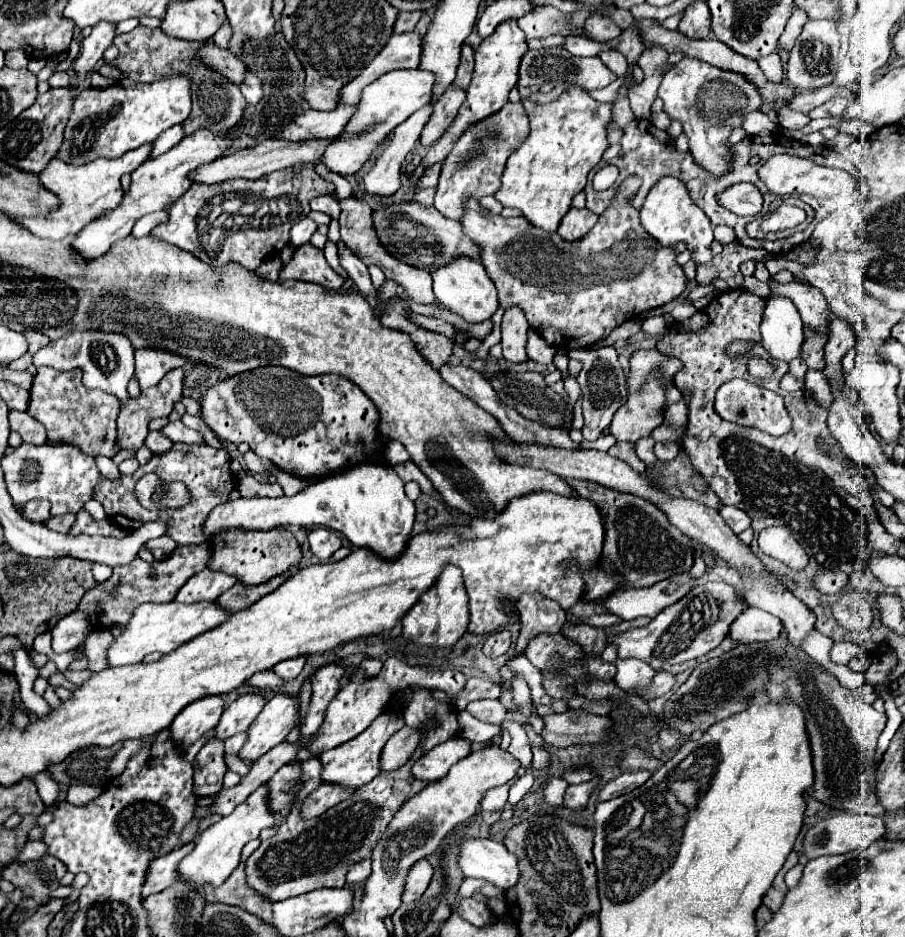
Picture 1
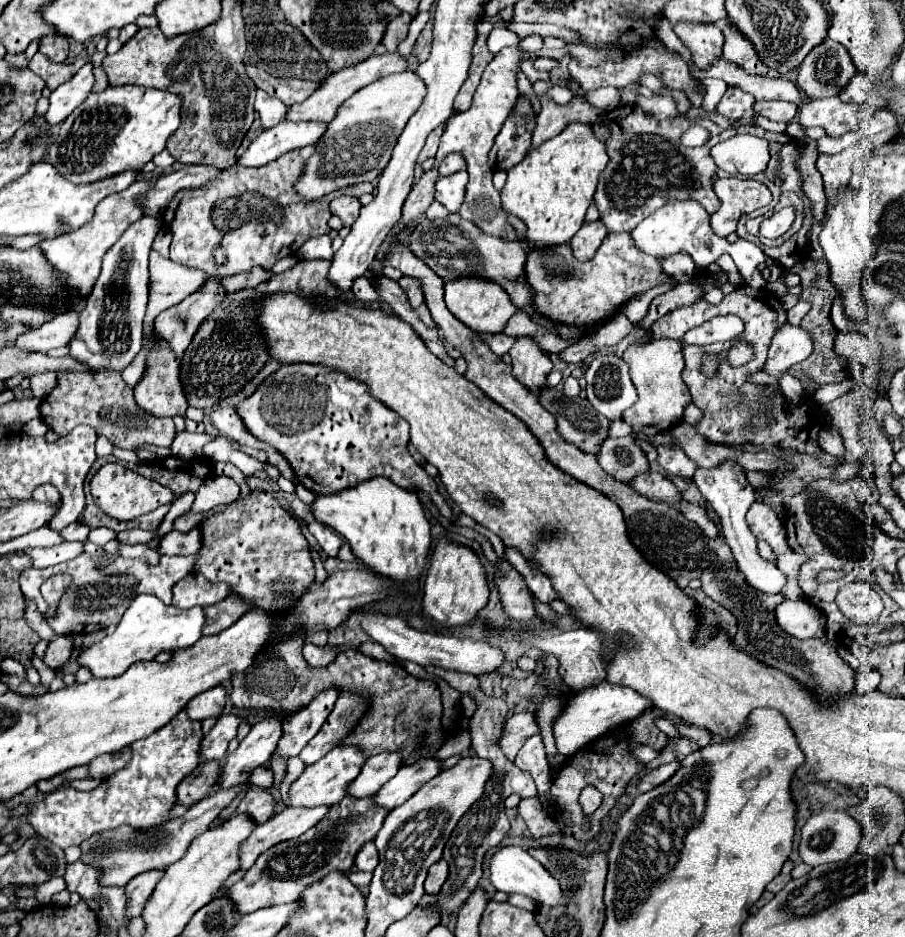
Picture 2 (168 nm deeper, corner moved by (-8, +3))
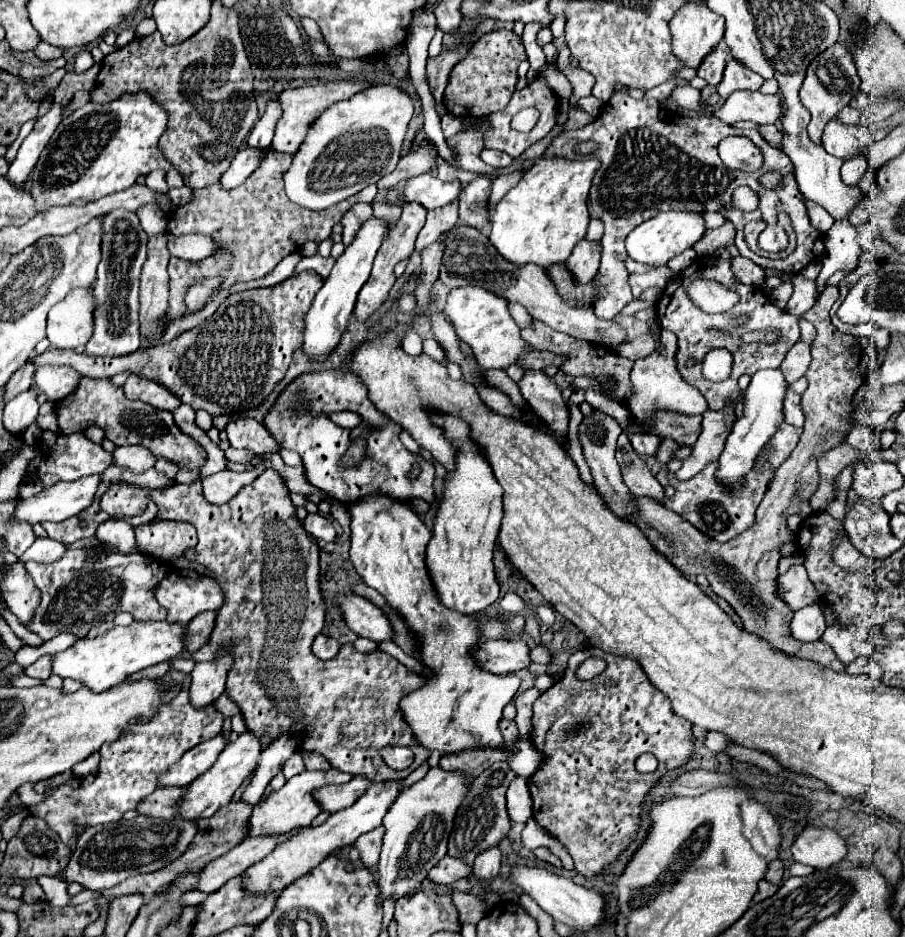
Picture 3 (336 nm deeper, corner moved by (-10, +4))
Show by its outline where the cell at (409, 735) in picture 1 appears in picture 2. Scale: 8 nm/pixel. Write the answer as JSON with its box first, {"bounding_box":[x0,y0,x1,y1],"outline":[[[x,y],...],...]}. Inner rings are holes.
{"bounding_box":[349,753,401,797],"outline":[[[379,753],[369,757],[363,765],[359,777],[349,785],[349,795],[367,797],[377,793],[387,779],[391,779],[401,767],[399,753]]]}

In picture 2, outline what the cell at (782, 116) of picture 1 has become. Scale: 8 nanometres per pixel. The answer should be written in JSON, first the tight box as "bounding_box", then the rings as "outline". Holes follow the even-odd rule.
{"bounding_box":[755,101,797,123],"outline":[[[757,101],[755,103],[755,113],[763,115],[771,121],[789,123],[797,115],[797,105],[787,103],[787,101]]]}

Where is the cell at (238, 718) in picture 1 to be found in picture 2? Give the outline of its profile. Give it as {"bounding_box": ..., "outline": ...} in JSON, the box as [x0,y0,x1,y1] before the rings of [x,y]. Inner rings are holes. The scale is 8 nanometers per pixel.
{"bounding_box":[199,713,247,759],"outline":[[[235,713],[221,715],[221,717],[217,719],[215,727],[209,731],[209,735],[203,737],[199,755],[201,755],[203,759],[223,759],[229,741],[237,735],[237,729],[239,729],[239,725],[241,725],[243,721],[247,721],[247,719],[241,717],[241,715],[235,715]]]}

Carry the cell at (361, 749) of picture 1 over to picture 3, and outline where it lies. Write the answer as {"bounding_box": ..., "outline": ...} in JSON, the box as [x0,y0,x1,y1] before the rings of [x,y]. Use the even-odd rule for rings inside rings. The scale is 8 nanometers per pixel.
{"bounding_box":[247,768,353,836],"outline":[[[335,768],[327,770],[327,772],[301,772],[297,776],[293,776],[291,780],[285,782],[285,786],[277,792],[271,792],[261,804],[257,804],[249,816],[249,824],[247,824],[247,836],[273,836],[273,834],[287,834],[289,830],[295,828],[305,828],[311,826],[313,818],[321,812],[321,808],[317,806],[317,802],[311,798],[311,790],[313,788],[321,788],[325,784],[345,784],[349,782],[353,776],[345,774],[345,772],[337,772]]]}

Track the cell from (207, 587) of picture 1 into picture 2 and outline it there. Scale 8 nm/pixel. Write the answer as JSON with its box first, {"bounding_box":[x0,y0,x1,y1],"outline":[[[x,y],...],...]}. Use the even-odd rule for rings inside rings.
{"bounding_box":[173,573,231,609],"outline":[[[191,573],[173,587],[173,603],[181,609],[189,609],[195,605],[207,607],[225,599],[229,593],[231,589],[227,589],[227,585],[211,583],[205,577],[199,577],[199,573]]]}

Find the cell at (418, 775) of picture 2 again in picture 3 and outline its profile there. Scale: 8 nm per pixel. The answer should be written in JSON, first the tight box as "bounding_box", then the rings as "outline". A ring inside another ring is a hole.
{"bounding_box":[243,780,403,894],"outline":[[[399,780],[371,784],[371,788],[367,788],[365,794],[353,806],[331,814],[317,828],[315,826],[301,828],[297,834],[293,834],[291,838],[277,844],[277,848],[269,856],[265,856],[261,862],[257,862],[245,870],[245,880],[243,880],[245,890],[249,894],[269,894],[269,892],[281,892],[281,890],[289,888],[297,878],[305,876],[315,866],[319,866],[331,852],[335,852],[337,848],[345,848],[345,846],[355,844],[355,840],[361,834],[371,832],[373,828],[381,826],[381,820],[389,808],[389,804],[395,802],[399,790],[403,790]]]}

